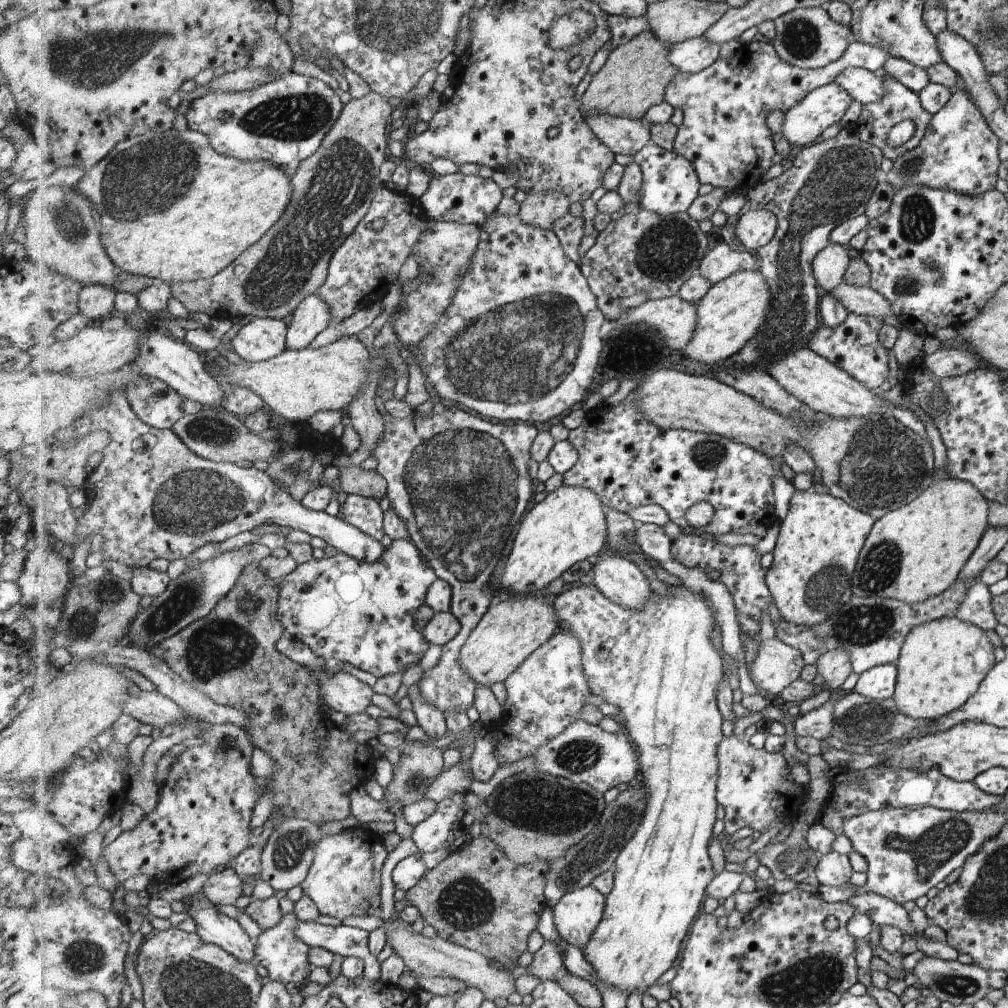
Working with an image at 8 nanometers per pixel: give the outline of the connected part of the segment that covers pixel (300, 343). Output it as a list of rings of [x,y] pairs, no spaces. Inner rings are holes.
[[[317,294],[309,296],[288,319],[286,349],[302,350],[310,347],[323,330],[331,326],[332,309]]]

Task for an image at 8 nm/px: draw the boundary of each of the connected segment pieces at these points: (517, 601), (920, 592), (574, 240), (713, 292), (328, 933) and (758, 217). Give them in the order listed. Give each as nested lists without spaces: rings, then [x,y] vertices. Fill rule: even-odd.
[[[544,594],[495,599],[460,651],[460,666],[471,673],[478,686],[491,688],[493,684],[505,683],[541,646],[560,632],[560,620],[552,599]]]
[[[945,476],[917,499],[887,512],[869,534],[853,574],[854,597],[880,597],[914,604],[938,596],[956,580],[988,527],[988,504],[969,484]]]
[[[567,214],[556,221],[552,230],[558,234],[568,258],[581,265],[586,254],[581,254],[581,240],[585,238],[585,220],[582,216],[577,218],[573,214]]]
[[[737,272],[729,279],[712,286],[709,293],[701,300],[698,306],[697,327],[693,339],[687,347],[681,350],[687,358],[703,364],[716,364],[720,366],[731,361],[763,328],[768,319],[768,312],[772,306],[772,292],[769,289],[768,281],[765,281],[764,274],[760,272]]]
[[[298,920],[298,936],[311,947],[325,948],[333,955],[355,957],[363,961],[364,976],[379,981],[381,968],[377,958],[369,952],[369,932],[351,926],[325,926],[321,922]]]
[[[751,208],[740,217],[734,236],[751,252],[768,246],[778,232],[778,217],[769,209]]]

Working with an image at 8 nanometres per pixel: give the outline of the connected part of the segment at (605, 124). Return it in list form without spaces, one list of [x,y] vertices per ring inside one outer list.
[[[587,115],[584,120],[615,154],[637,155],[651,141],[650,124],[645,120],[614,115]]]

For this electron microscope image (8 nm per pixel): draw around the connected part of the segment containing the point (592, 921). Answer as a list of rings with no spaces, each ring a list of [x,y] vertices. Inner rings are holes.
[[[591,884],[563,896],[554,907],[554,920],[563,940],[584,952],[605,910],[606,897]]]

